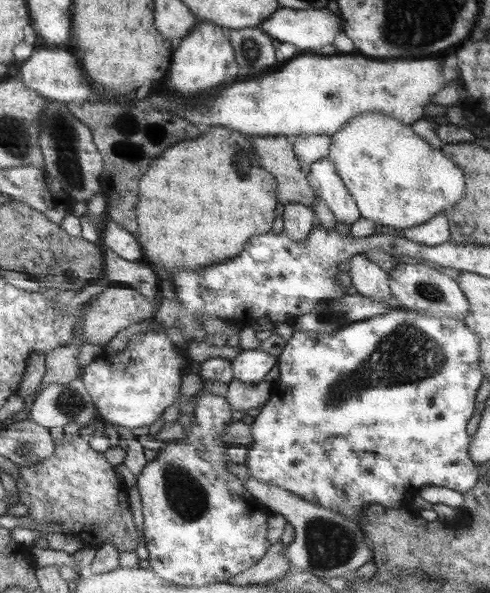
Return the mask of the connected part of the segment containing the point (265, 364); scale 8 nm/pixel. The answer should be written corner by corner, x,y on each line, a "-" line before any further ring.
243,349
233,360
234,379
256,384
262,382
270,370
276,368
277,358
261,349

